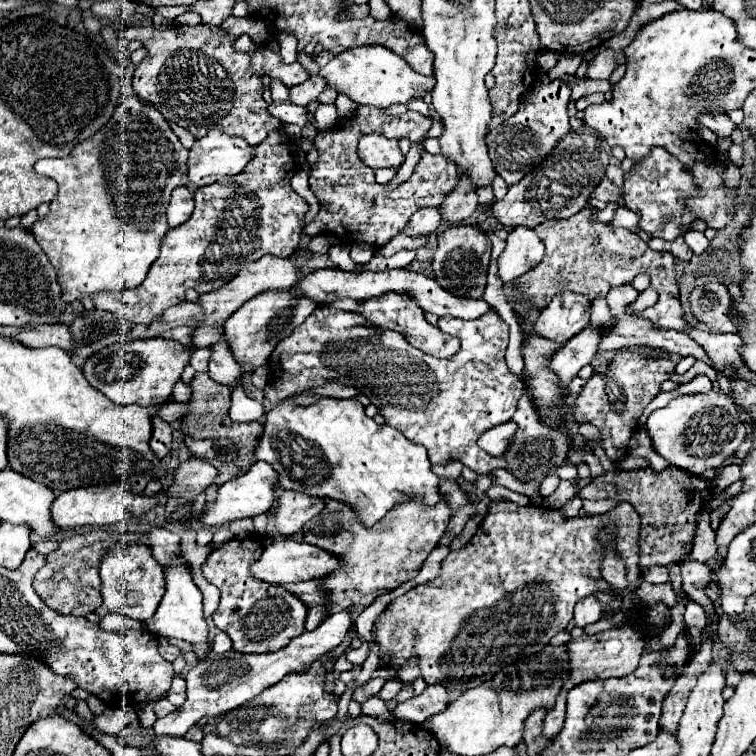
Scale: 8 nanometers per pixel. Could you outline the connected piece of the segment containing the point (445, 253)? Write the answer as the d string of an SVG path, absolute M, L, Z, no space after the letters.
M457 224L441 232L437 240L439 240L439 246L431 264L435 280L445 290L455 292L457 296L481 298L485 290L485 278L487 278L487 268L489 268L489 258L491 258L489 234L475 224Z

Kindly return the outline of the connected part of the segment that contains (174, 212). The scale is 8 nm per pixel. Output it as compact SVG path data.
M187 186L175 188L169 208L167 208L167 222L171 228L183 224L193 214L193 194Z

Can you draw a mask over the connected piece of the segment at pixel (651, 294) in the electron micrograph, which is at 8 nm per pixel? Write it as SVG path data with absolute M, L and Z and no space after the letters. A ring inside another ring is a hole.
M647 288L647 290L643 290L643 292L639 294L639 298L633 302L633 310L641 312L641 310L653 306L655 302L657 302L657 292L655 292L653 288Z

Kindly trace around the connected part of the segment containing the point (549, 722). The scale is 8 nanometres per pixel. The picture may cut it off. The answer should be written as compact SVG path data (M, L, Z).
M557 696L555 708L551 712L547 712L545 720L543 720L543 738L551 738L555 734L559 734L559 728L563 726L565 720L565 696Z

